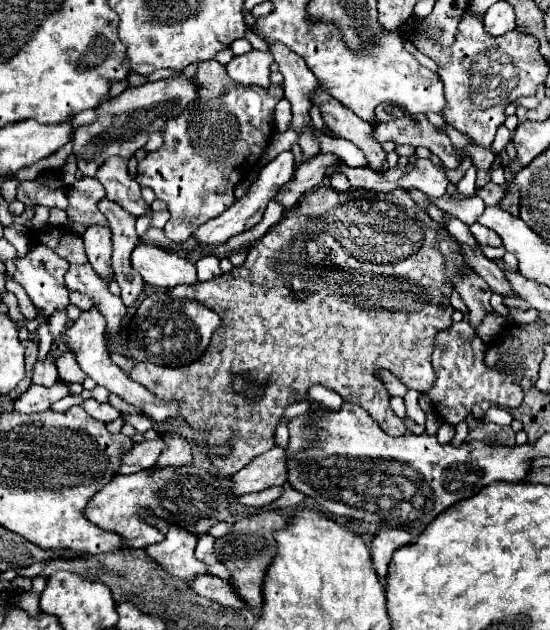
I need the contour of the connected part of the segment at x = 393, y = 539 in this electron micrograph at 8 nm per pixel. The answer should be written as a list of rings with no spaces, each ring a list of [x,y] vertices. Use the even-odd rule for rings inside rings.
[[[390,528],[382,530],[374,536],[370,550],[372,550],[372,562],[378,572],[378,578],[382,584],[386,584],[386,572],[388,572],[388,562],[392,560],[392,554],[396,548],[406,546],[412,542],[412,536],[406,530],[400,528]]]

